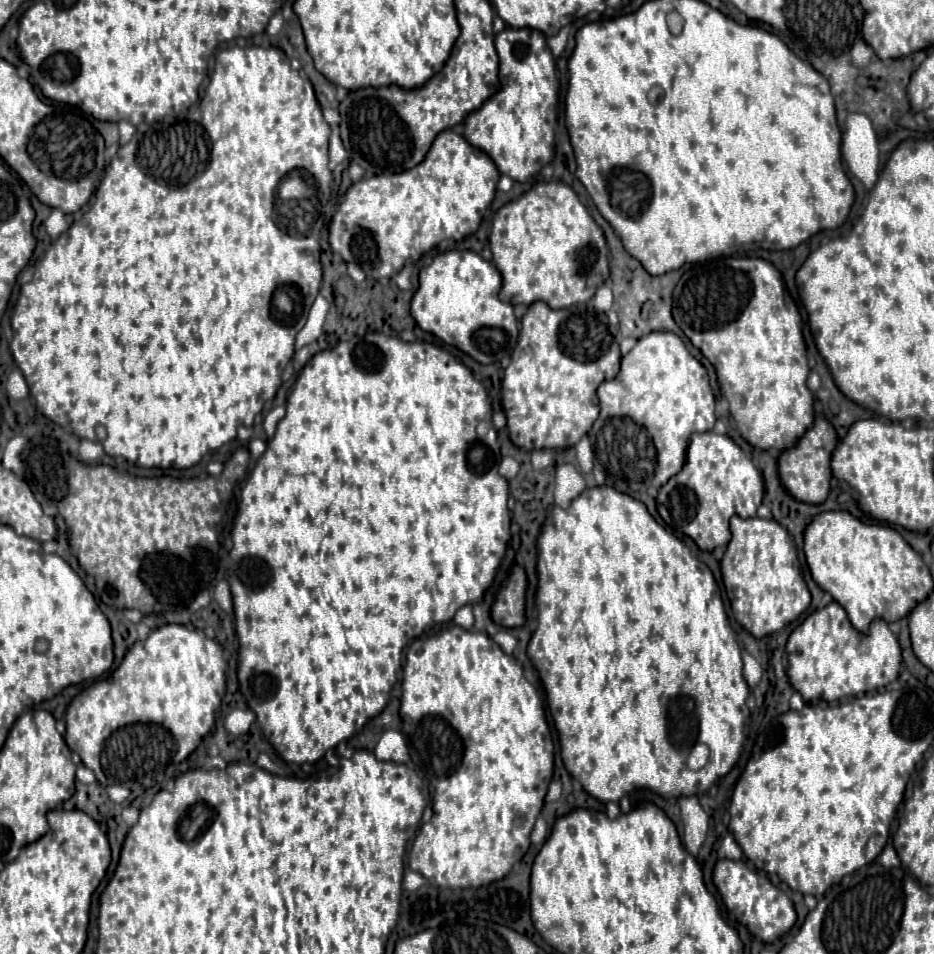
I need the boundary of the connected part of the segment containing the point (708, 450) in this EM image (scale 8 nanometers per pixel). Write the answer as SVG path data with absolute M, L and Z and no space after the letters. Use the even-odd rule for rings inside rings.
M716 432L692 434L684 468L658 492L658 512L670 526L690 536L700 550L714 550L730 542L728 520L734 514L756 514L764 496L764 480L752 460L728 436Z

